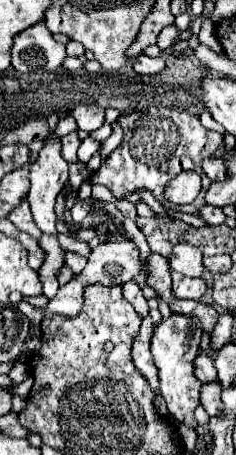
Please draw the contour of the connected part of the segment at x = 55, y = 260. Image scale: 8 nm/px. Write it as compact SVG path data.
M42 235L40 237L40 247L46 253L46 261L42 265L42 269L38 271L42 285L44 285L44 295L50 299L56 291L58 291L58 281L56 281L56 269L60 269L60 265L64 265L64 249L58 245L58 237L56 235Z

